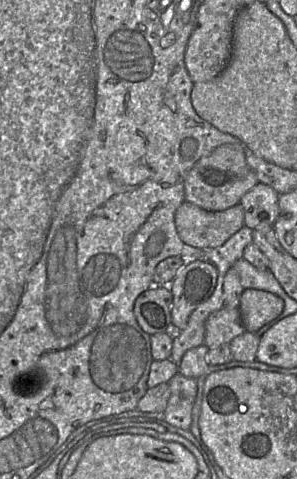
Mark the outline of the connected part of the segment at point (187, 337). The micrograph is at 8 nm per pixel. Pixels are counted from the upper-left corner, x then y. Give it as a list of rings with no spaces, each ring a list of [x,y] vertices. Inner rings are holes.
[[[218,275],[216,295],[202,303],[191,314],[185,328],[173,332],[173,344],[170,359],[179,363],[183,355],[190,349],[204,345],[205,324],[207,319],[224,306],[222,297],[223,276]]]

